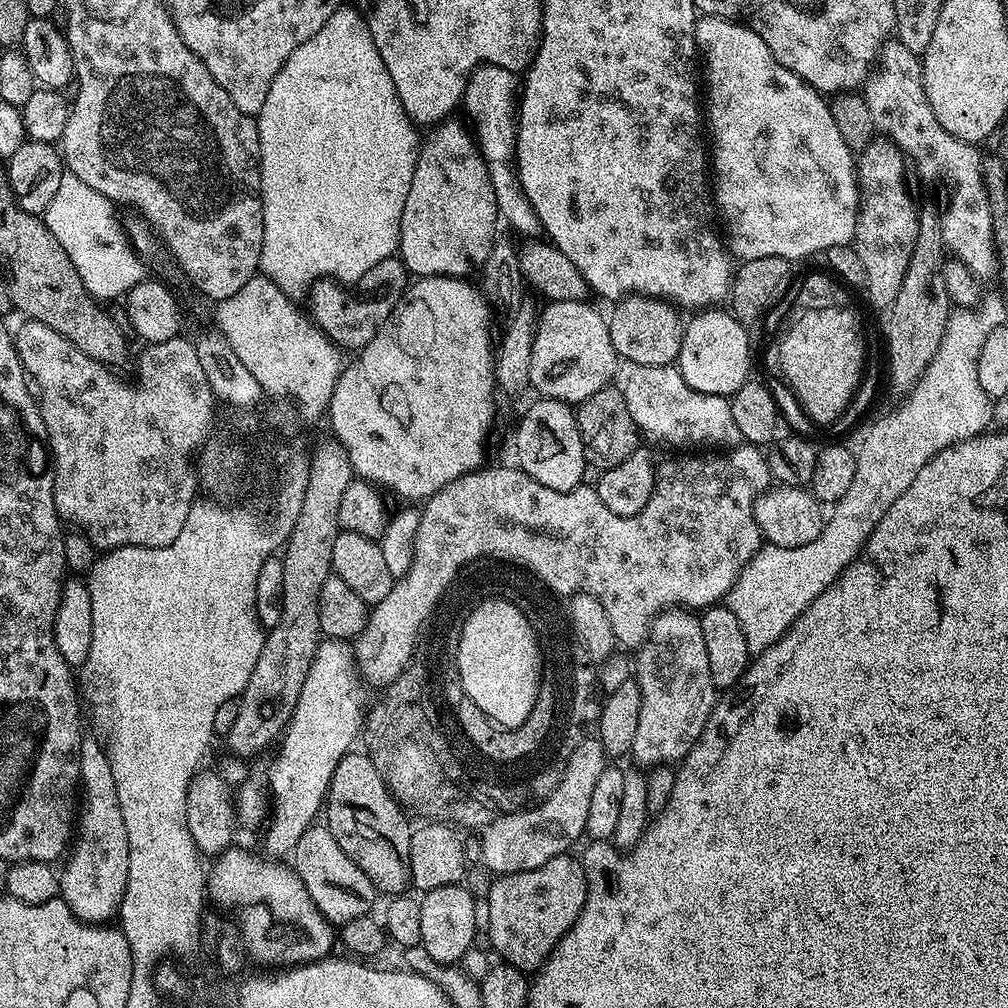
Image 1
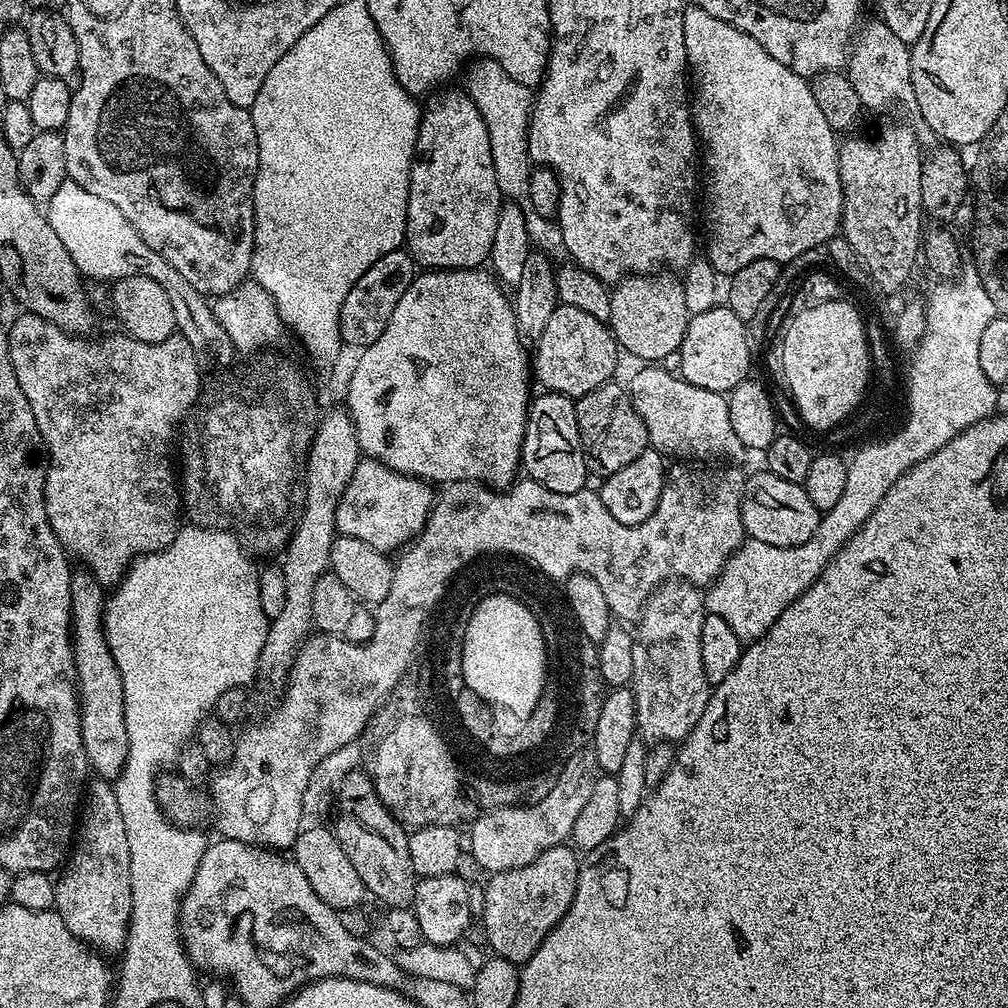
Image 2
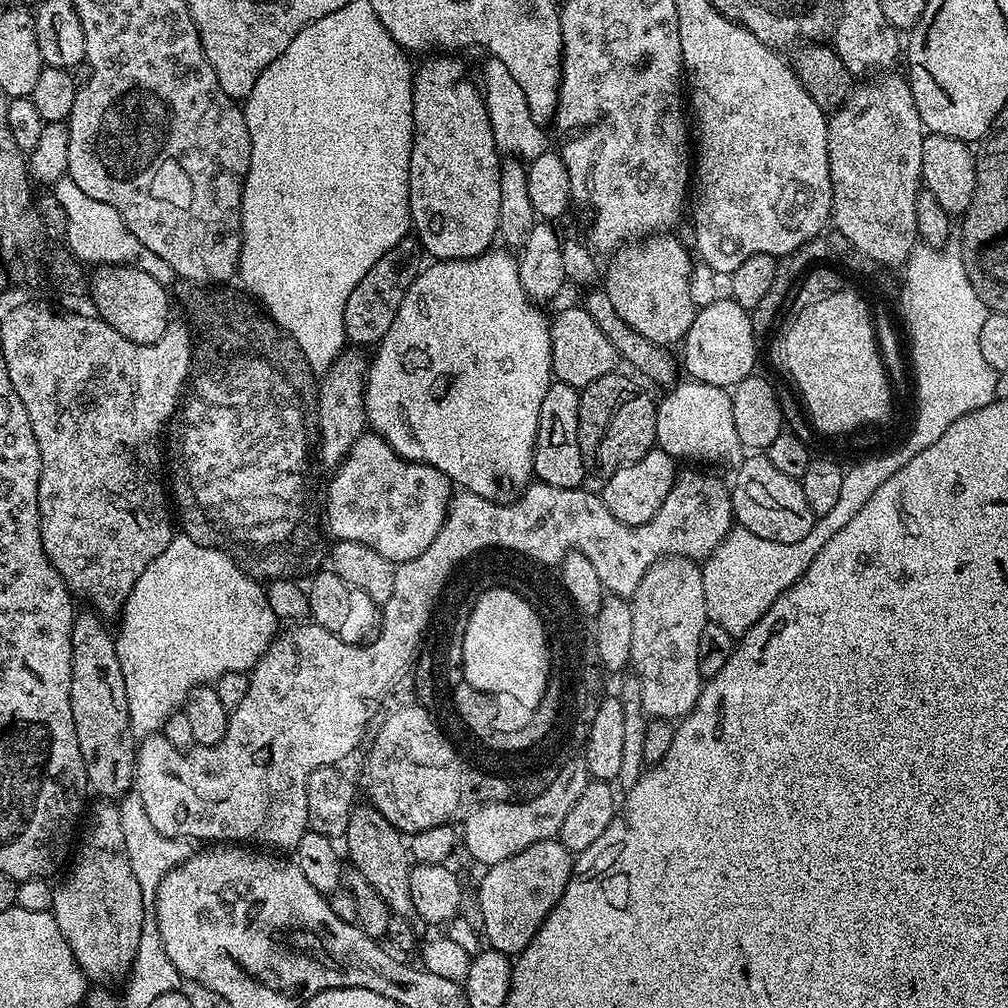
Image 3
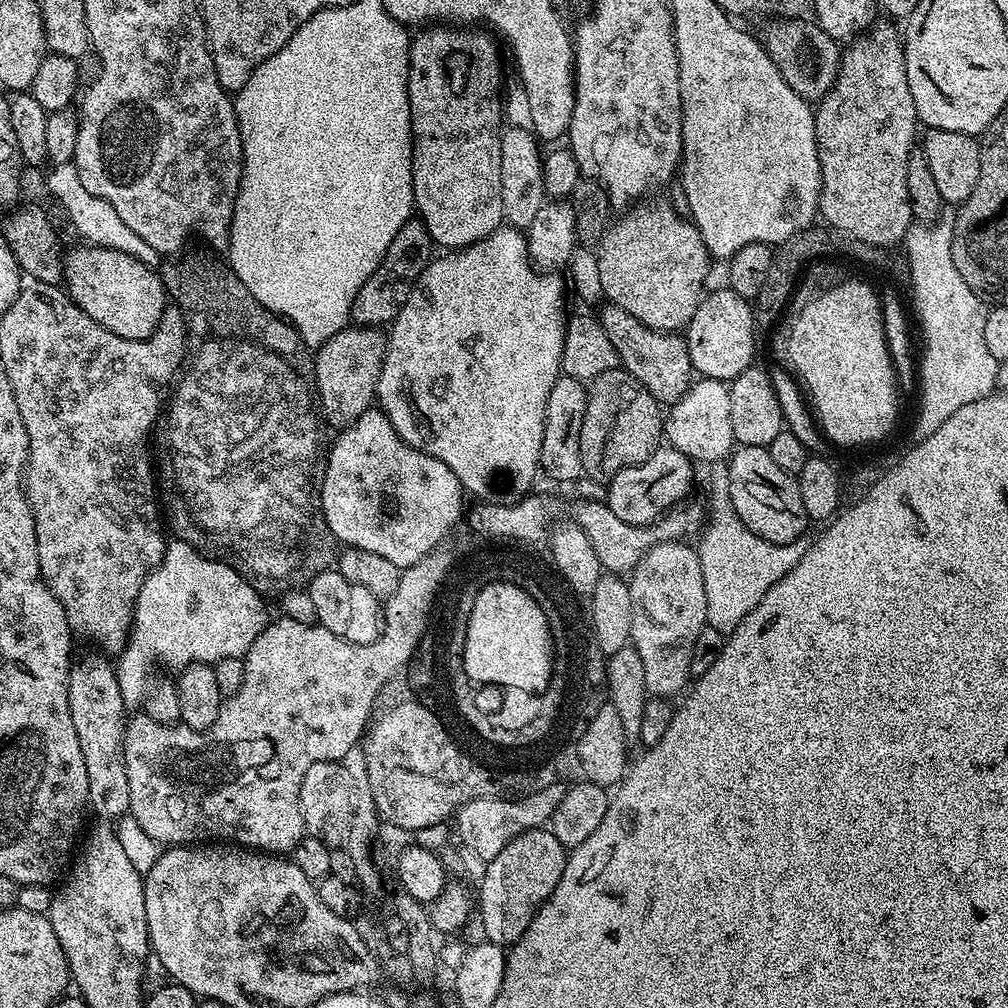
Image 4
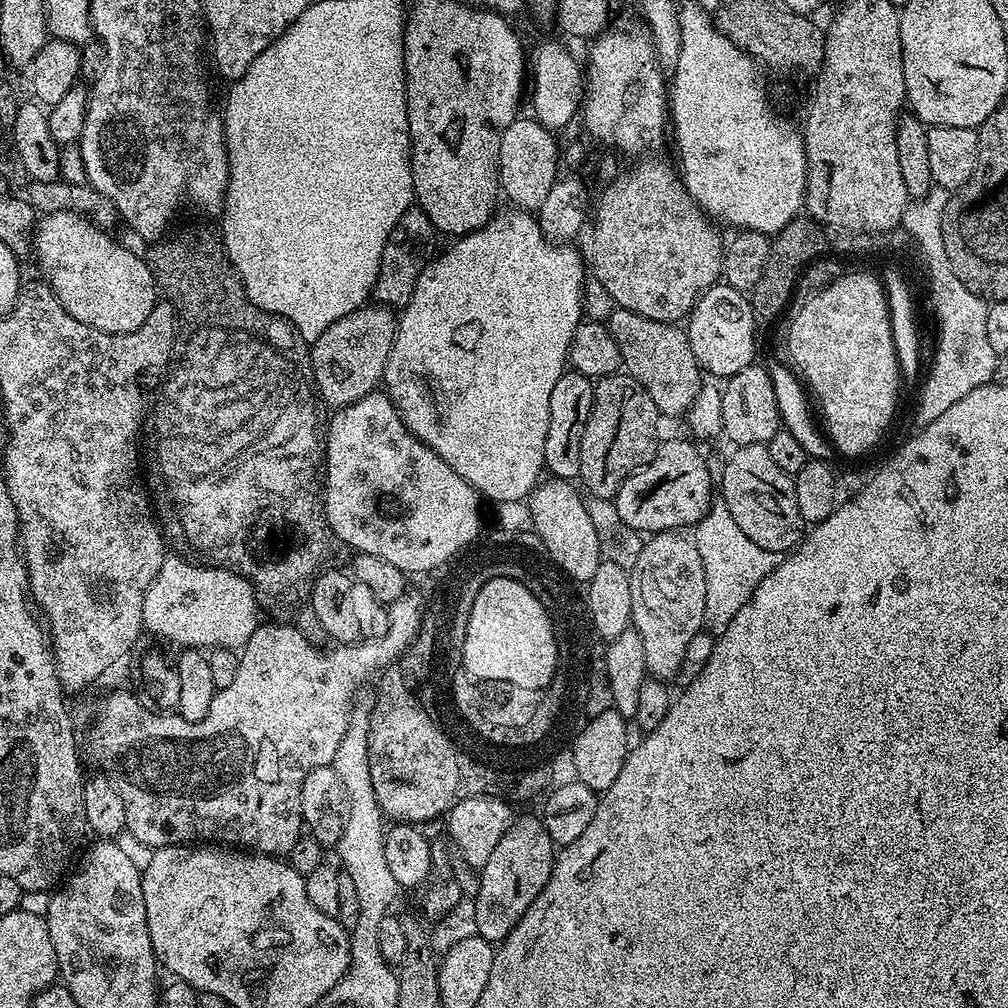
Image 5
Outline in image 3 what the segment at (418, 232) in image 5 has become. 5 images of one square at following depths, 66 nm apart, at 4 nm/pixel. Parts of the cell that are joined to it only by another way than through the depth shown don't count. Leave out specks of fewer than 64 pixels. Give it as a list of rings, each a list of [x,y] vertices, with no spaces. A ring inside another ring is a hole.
[[[405,238],[398,242],[370,270],[366,270],[362,282],[354,286],[350,298],[346,298],[346,314],[344,315],[344,335],[349,341],[356,344],[369,344],[375,346],[380,339],[390,330],[390,322],[394,322],[394,314],[398,314],[398,306],[402,306],[402,298],[410,290],[422,267],[422,249],[420,241],[415,238]]]

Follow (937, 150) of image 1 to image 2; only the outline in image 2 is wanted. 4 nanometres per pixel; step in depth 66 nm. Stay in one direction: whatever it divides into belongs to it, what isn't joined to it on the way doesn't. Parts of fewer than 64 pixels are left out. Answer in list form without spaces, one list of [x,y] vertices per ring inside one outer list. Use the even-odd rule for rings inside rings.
[[[874,18],[857,31],[850,49],[846,75],[865,109],[884,112],[899,104],[915,105],[916,95],[912,85],[912,49],[894,34],[880,18]]]

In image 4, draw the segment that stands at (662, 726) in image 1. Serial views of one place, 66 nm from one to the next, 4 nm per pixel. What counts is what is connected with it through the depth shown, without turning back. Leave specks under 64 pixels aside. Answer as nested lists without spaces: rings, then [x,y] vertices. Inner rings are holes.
[[[679,540],[656,544],[630,573],[630,644],[635,648],[638,658],[642,658],[648,695],[652,698],[673,698],[672,696],[676,695],[679,697],[689,687],[693,679],[690,662],[694,654],[694,641],[708,622],[706,582],[702,582],[700,553],[690,545],[691,543]]]

